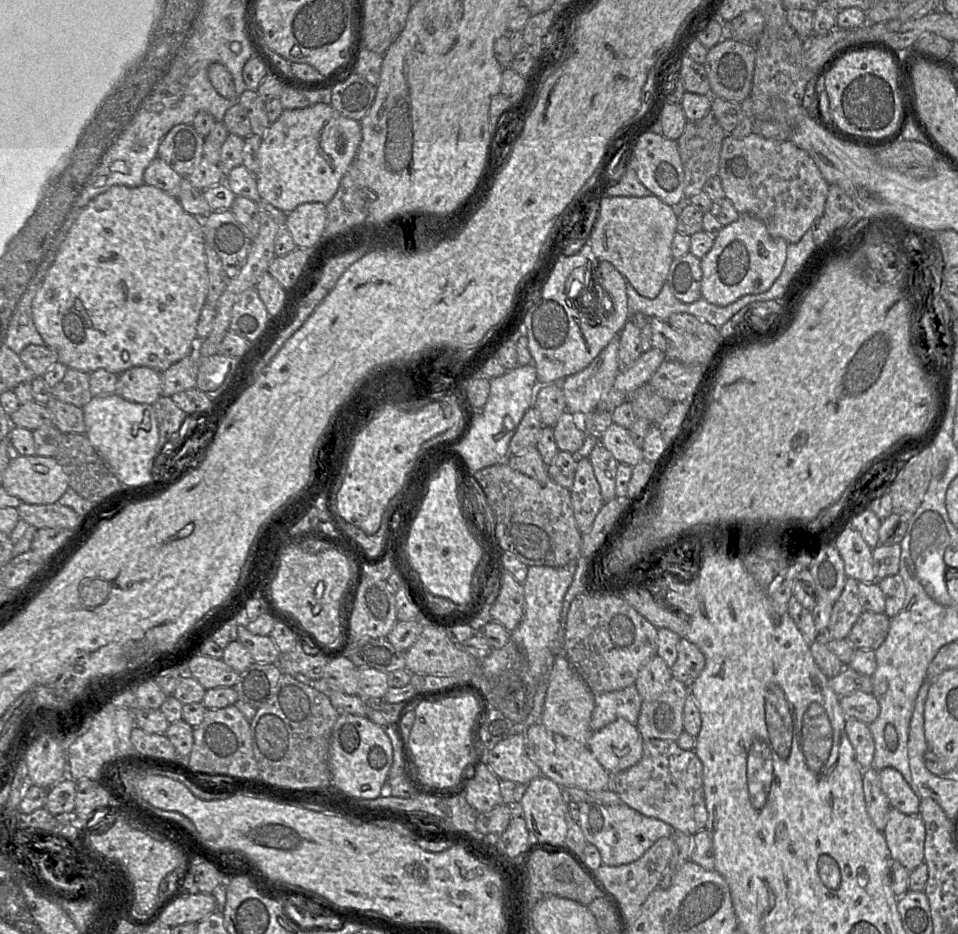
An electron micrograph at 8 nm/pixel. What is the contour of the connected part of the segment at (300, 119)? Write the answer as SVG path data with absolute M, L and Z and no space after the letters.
M317 103L306 108L285 109L279 118L271 123L269 129L262 137L262 142L258 151L259 168L255 174L255 179L260 198L285 213L292 212L297 206L304 203L315 202L327 204L334 197L344 173L354 161L361 140L362 132L359 121L343 116L330 104Z

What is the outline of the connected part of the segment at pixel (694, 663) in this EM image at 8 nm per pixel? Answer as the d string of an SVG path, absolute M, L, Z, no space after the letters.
M681 638L678 643L676 662L670 668L672 678L681 681L690 688L704 666L705 657L700 649L687 638Z

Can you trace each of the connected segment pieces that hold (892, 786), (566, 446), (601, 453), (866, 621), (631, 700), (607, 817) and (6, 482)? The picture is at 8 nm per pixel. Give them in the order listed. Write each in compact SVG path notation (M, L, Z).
M886 767L879 771L879 779L891 807L906 815L919 815L920 798L899 771Z
M565 411L553 427L553 434L559 451L575 454L583 445L586 432L579 418Z
M600 442L592 449L588 457L600 485L604 503L616 497L615 477L619 462Z
M863 611L850 630L847 640L854 649L876 650L885 641L890 618L885 613Z
M635 684L619 691L594 694L594 701L591 731L597 731L617 718L624 718L636 725L643 702Z
M579 802L580 819L578 821L588 843L597 847L602 864L619 866L638 860L658 839L673 836L675 831L662 820L645 816L625 803L602 805L591 802Z
M38 455L13 457L4 471L1 485L10 495L33 505L56 503L69 488L68 476L58 461Z

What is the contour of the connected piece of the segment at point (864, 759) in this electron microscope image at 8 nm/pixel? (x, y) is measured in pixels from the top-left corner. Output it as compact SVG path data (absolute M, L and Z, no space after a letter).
M847 718L845 731L854 749L858 765L862 769L872 767L875 745L869 726L857 719Z

